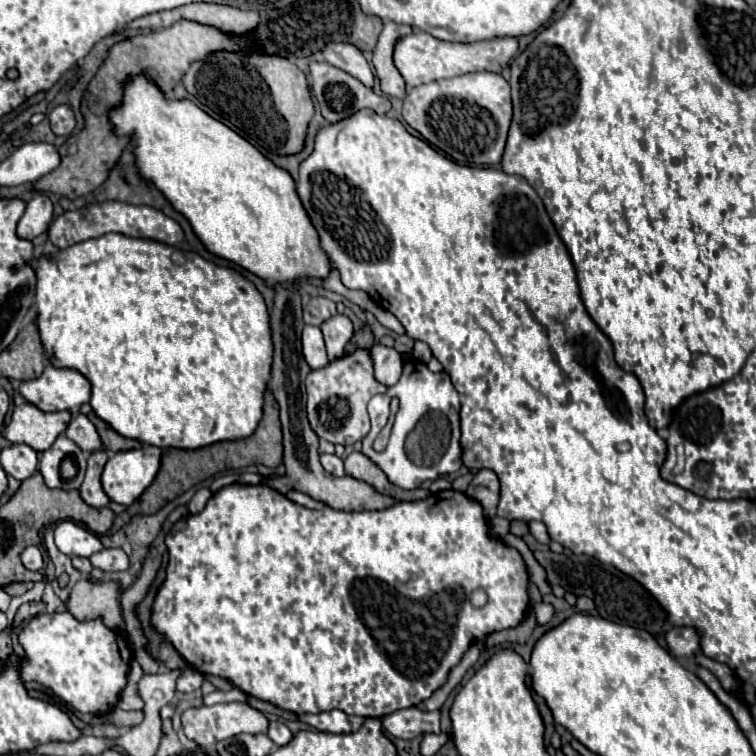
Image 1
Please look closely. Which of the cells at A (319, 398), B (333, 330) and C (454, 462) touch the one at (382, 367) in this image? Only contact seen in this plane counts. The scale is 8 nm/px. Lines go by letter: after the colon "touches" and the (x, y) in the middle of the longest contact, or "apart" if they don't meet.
A: touches (373, 371)
B: apart
C: touches (400, 375)

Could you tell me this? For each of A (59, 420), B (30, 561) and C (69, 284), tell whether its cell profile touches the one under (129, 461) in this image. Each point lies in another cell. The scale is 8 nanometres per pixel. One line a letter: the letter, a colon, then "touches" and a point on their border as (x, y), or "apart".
A: apart
B: apart
C: touches (152, 444)

